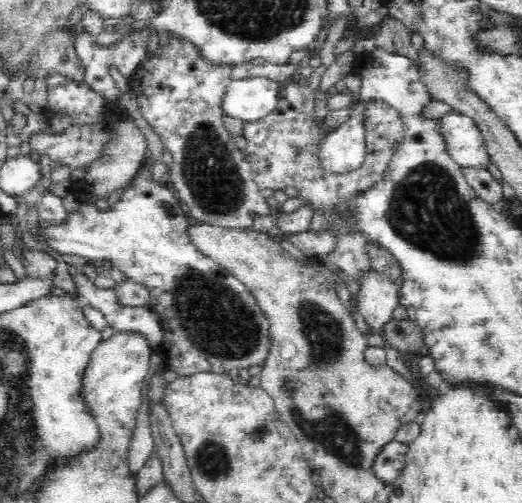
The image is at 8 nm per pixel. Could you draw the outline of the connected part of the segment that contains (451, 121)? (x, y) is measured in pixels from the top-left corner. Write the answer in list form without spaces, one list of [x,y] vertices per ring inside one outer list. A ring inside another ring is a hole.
[[[448,111],[434,120],[434,129],[442,137],[447,154],[461,167],[487,166],[490,159],[485,140],[474,119]]]

